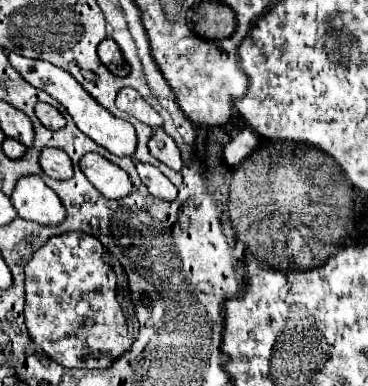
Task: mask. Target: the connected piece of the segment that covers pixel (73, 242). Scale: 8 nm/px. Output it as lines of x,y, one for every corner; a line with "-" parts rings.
70,232
52,236
26,264
28,334
66,368
108,368
132,346
124,314
116,308
116,276
102,260
102,252
104,246
92,234

